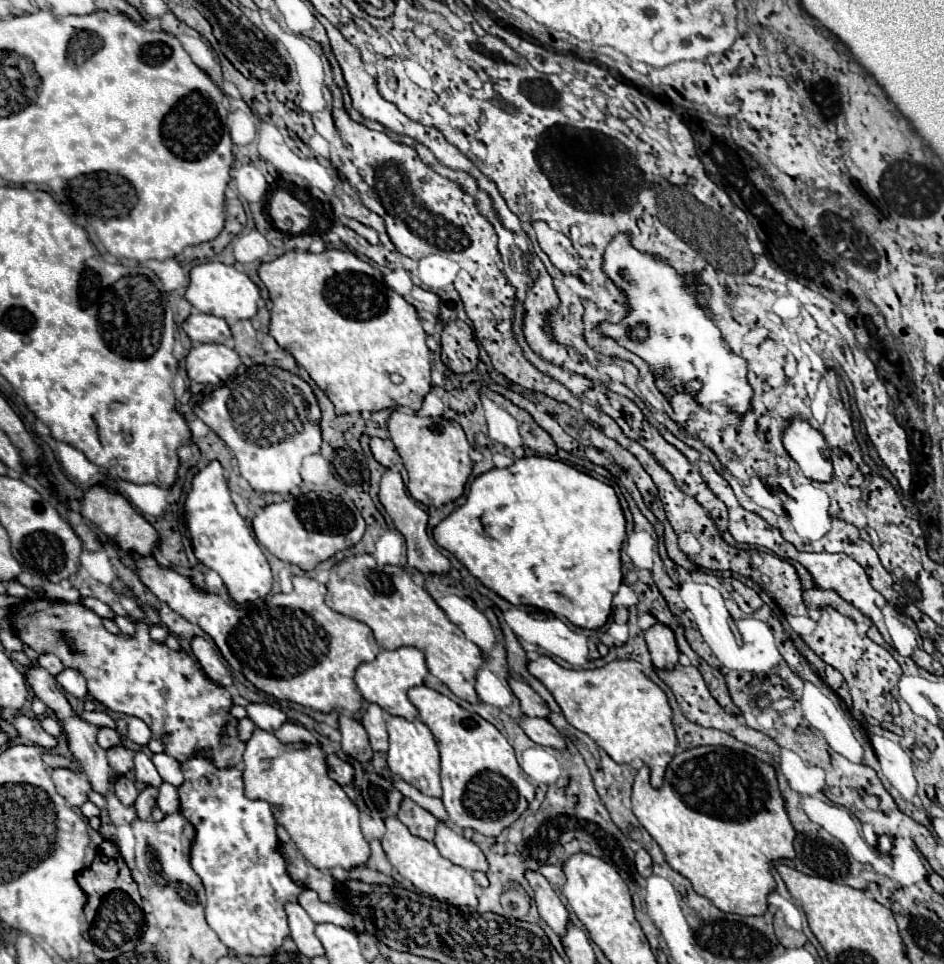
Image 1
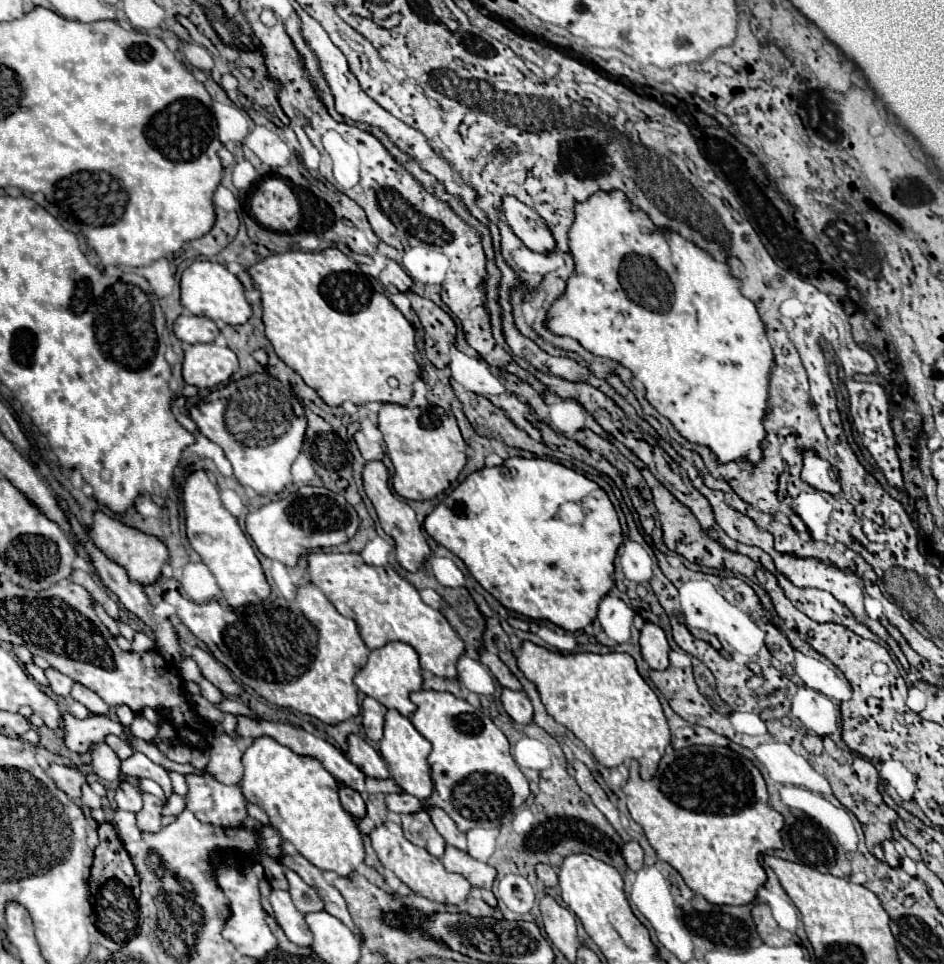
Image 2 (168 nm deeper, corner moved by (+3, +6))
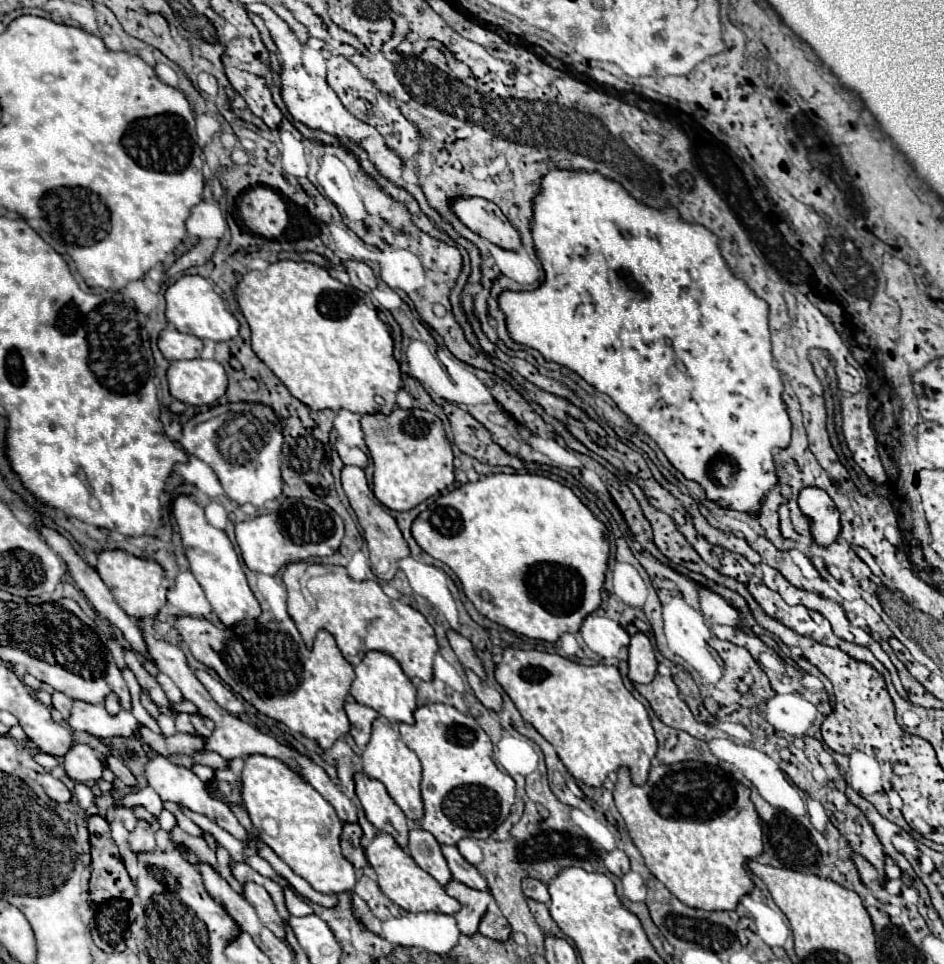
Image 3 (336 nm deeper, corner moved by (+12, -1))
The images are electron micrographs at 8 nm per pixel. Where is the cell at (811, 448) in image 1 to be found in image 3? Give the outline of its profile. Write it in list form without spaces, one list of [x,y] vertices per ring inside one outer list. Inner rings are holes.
[[[805,486],[799,492],[799,508],[811,520],[811,532],[817,544],[827,546],[839,534],[839,510],[829,494],[817,486]]]

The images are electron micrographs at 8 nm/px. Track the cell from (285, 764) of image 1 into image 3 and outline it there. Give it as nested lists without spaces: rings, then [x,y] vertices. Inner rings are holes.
[[[251,754],[245,758],[241,784],[241,798],[253,822],[253,830],[297,876],[305,878],[323,894],[353,892],[357,882],[355,868],[343,856],[339,846],[343,822],[333,806],[313,786],[309,786],[309,782],[277,758]]]

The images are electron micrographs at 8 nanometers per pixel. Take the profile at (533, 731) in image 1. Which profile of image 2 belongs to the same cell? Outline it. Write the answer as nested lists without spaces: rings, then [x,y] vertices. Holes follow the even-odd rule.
[[[502,689],[502,707],[516,723],[530,723],[532,721],[532,705],[522,691]]]

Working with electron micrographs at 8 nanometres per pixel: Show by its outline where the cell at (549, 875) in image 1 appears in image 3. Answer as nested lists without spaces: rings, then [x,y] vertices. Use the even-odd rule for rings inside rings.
[[[525,878],[523,880],[523,894],[533,898],[533,900],[539,900],[543,904],[549,904],[547,886],[541,880],[537,880],[537,878]]]

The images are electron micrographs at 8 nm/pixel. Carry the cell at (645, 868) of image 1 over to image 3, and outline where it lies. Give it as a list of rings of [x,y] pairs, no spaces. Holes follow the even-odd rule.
[[[613,850],[605,856],[605,866],[609,872],[613,872],[615,876],[625,876],[629,872],[629,858],[625,852],[621,850]]]

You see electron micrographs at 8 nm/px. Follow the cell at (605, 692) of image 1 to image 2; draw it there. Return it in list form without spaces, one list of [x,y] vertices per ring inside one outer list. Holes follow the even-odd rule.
[[[524,641],[522,653],[518,655],[518,669],[536,685],[548,715],[570,729],[600,765],[618,767],[626,759],[636,759],[640,763],[642,779],[650,781],[654,777],[658,761],[670,743],[670,731],[656,693],[640,677],[634,659],[628,653],[554,653],[546,647]]]

